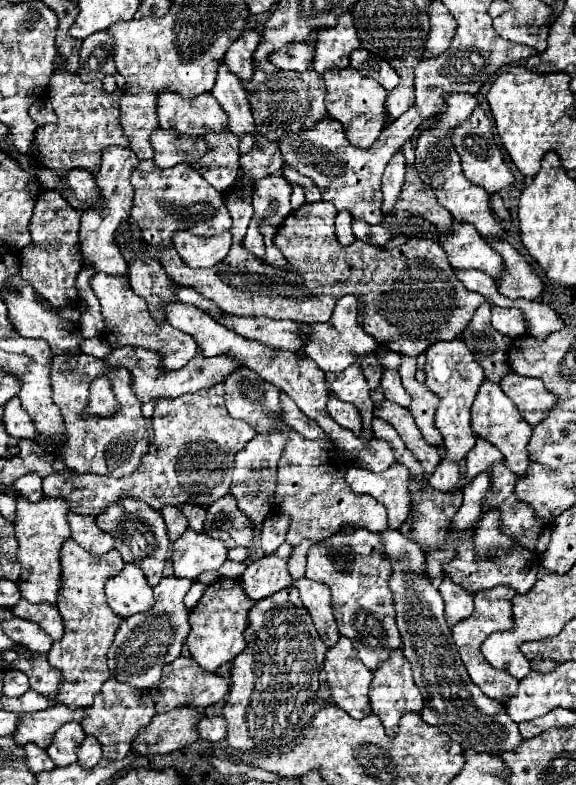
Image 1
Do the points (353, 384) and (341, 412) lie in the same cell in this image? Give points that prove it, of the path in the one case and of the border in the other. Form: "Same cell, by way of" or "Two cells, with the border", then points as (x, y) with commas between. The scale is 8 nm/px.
Two cells, with the border (330, 395), (337, 397), (337, 400), (342, 400), (346, 403), (355, 405), (360, 410), (361, 416), (363, 417), (363, 432), (361, 432), (360, 437)

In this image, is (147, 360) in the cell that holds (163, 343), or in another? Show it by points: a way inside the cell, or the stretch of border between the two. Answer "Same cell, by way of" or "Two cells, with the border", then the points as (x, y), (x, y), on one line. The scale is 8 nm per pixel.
Two cells, with the border (123, 347), (129, 346), (129, 348), (144, 348), (149, 349), (150, 351), (157, 351), (163, 357), (164, 369), (167, 369), (168, 371), (177, 370)

